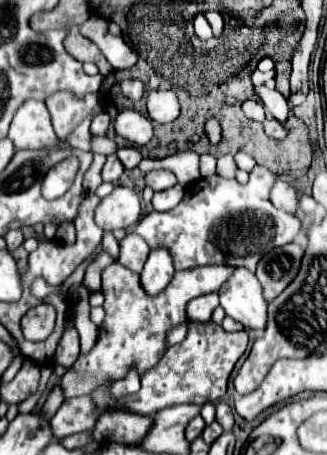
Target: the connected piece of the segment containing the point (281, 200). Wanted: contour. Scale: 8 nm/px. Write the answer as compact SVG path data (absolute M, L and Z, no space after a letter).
M277 179L275 185L271 187L271 203L277 209L283 209L287 213L293 213L297 209L297 191L287 181Z

